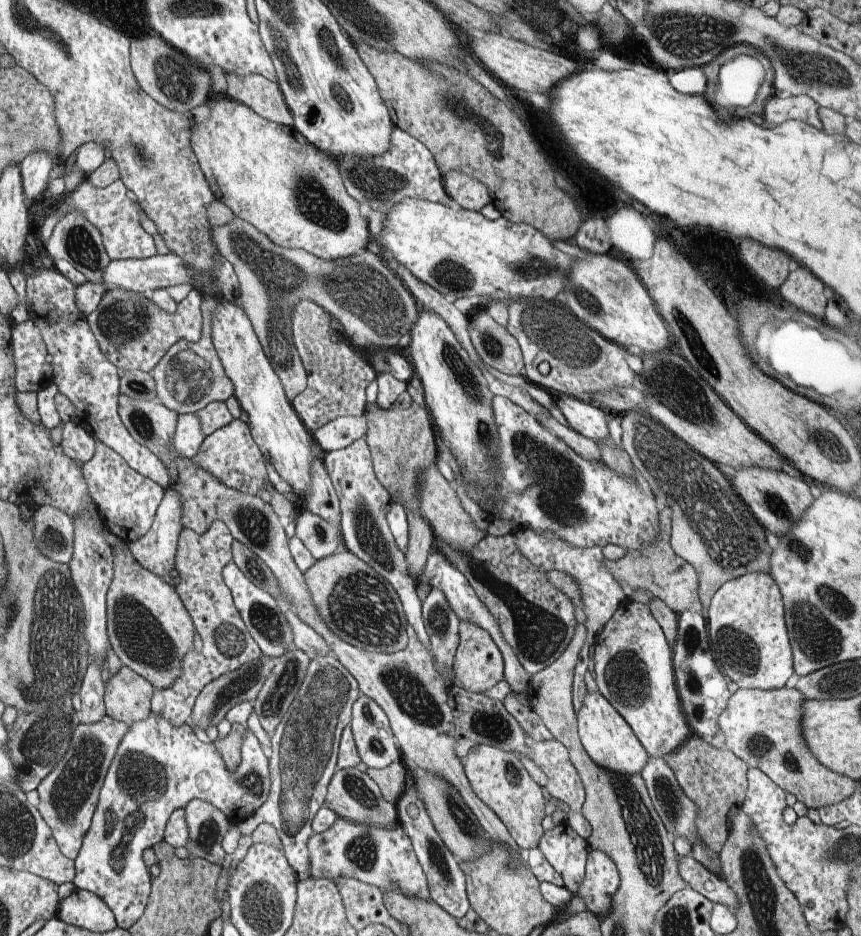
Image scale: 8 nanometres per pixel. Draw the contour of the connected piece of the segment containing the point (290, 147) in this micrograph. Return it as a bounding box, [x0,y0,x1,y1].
[190,95,373,261]

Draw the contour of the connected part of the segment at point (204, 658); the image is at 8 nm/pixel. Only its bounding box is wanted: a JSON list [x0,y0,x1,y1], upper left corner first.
[151,520,263,726]

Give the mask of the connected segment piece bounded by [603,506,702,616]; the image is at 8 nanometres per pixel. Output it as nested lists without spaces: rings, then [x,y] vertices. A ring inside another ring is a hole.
[[[670,507],[659,511],[659,531],[655,541],[645,550],[629,550],[622,558],[617,560],[604,559],[604,568],[619,582],[621,588],[626,591],[640,590],[663,600],[670,610],[678,616],[684,611],[701,612],[702,605],[698,597],[699,578],[696,569],[676,554],[671,545],[671,518],[673,512]],[[628,554],[638,556],[638,562],[631,563]]]

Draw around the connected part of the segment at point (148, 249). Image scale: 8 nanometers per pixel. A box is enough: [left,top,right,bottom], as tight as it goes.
[62,178,156,261]

